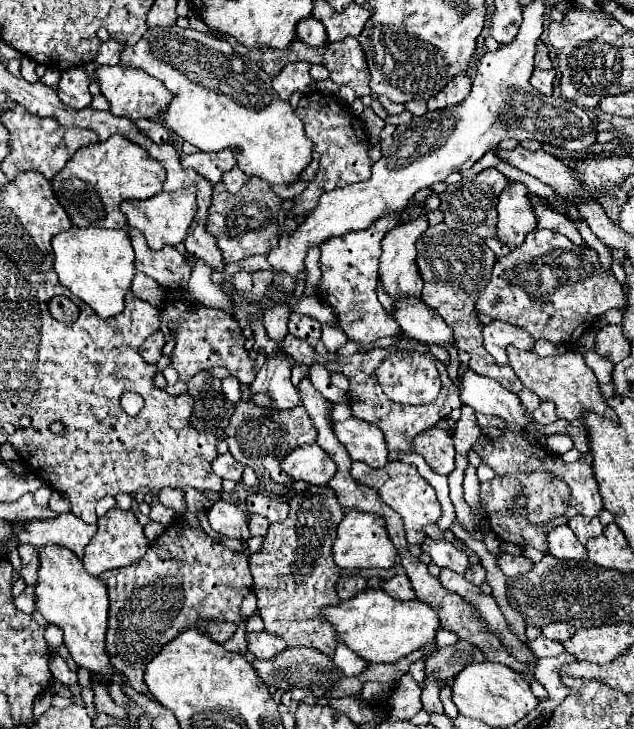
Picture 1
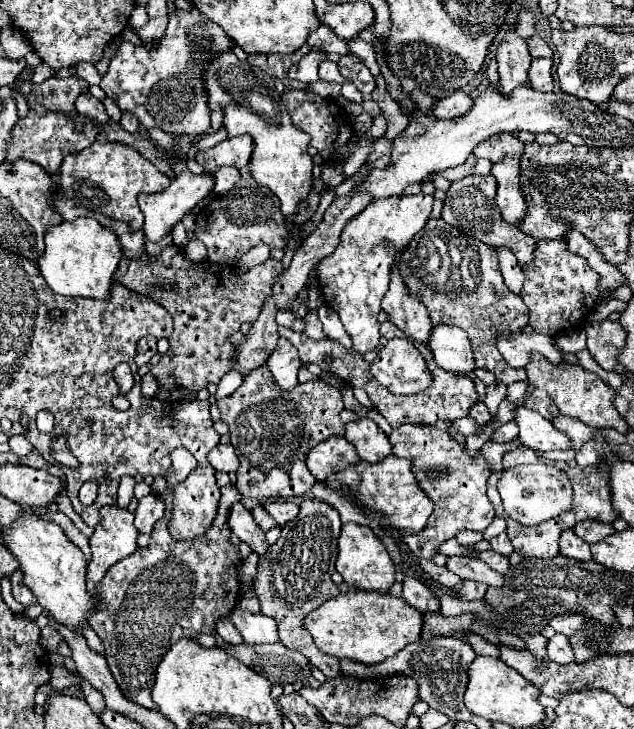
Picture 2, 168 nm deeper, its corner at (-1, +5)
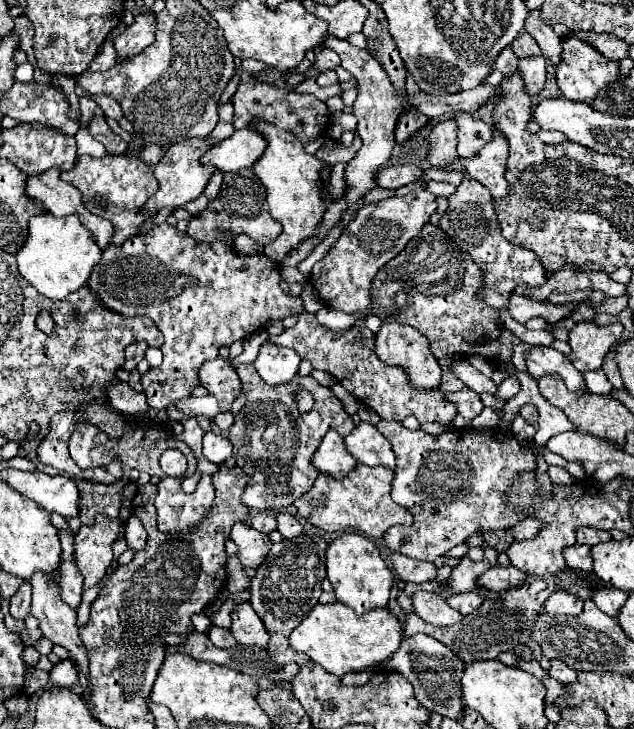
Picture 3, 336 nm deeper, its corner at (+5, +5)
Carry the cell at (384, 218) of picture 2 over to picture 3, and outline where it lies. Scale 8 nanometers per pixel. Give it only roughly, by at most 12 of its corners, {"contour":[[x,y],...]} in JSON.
{"contour":[[428,189],[364,205],[310,273],[364,313],[372,279],[436,211]]}

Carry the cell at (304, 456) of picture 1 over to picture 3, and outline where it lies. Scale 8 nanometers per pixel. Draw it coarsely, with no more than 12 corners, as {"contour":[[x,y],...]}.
{"contour":[[330,431],[312,457],[326,475],[342,477],[356,467],[344,437]]}

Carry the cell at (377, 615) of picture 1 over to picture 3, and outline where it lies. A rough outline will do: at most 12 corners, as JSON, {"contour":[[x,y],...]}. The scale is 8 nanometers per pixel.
{"contour":[[318,603],[290,633],[296,651],[342,677],[390,659],[402,623]]}

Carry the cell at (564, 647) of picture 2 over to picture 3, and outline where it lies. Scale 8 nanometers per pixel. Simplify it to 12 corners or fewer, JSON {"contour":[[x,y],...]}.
{"contour":[[560,659],[550,661],[548,673],[560,683],[574,683],[576,671]]}

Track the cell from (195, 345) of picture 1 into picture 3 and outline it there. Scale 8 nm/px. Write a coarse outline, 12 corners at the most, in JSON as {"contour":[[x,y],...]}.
{"contour":[[168,223],[104,249],[88,287],[162,331],[152,409],[202,363],[304,313],[280,267]]}

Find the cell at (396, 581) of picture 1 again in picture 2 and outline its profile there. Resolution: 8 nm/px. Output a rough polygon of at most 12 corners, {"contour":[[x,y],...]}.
{"contour":[[404,577],[402,599],[414,609],[440,613],[440,601],[414,577]]}

